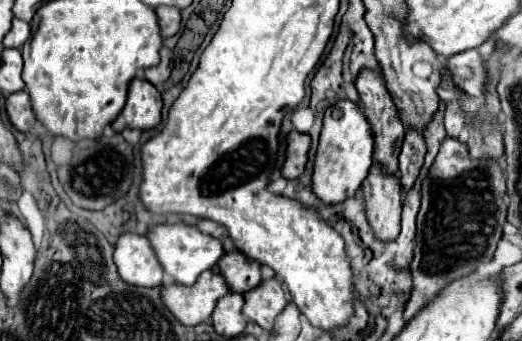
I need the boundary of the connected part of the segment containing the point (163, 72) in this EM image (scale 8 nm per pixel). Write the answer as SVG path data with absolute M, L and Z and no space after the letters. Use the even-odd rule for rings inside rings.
M162 46L162 50L160 50L160 64L144 70L144 78L148 82L152 82L154 86L164 84L170 78L170 58L172 58L172 52L166 46Z

